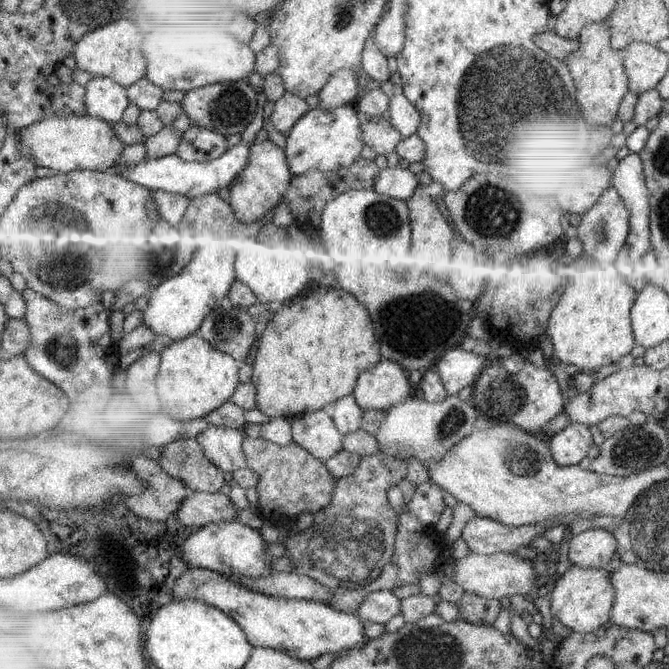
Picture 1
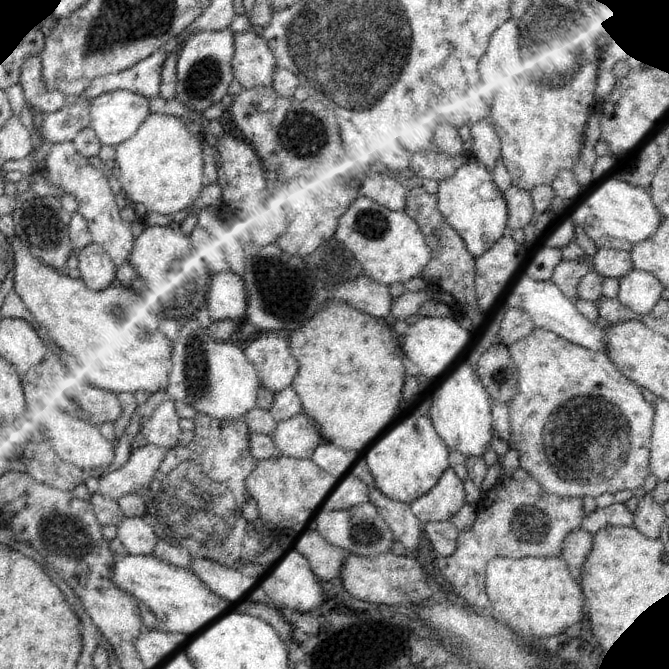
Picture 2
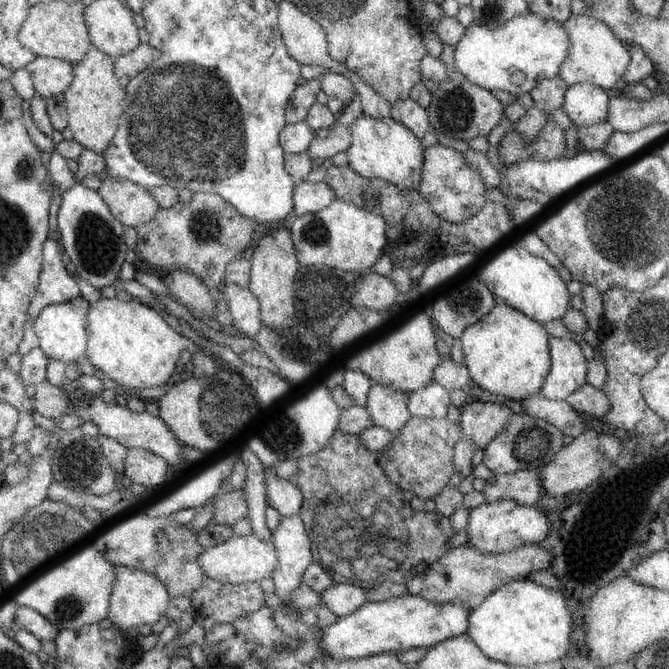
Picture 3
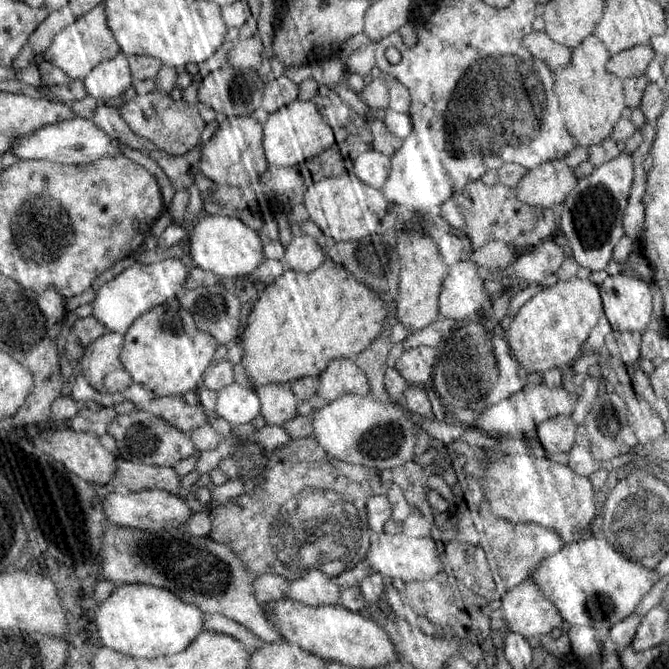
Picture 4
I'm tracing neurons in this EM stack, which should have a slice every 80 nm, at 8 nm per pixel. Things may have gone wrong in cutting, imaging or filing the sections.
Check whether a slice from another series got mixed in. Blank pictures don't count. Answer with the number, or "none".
none

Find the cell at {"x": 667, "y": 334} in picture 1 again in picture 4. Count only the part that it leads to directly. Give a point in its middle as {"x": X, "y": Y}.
{"x": 626, "y": 302}

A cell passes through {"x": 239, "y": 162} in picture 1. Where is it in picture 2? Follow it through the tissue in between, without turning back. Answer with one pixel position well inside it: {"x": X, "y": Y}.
{"x": 547, "y": 307}

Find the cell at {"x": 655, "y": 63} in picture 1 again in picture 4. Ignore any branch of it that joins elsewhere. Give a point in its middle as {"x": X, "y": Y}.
{"x": 633, "y": 62}

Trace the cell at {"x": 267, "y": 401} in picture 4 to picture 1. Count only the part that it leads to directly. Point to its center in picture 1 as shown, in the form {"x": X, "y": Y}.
{"x": 313, "y": 431}

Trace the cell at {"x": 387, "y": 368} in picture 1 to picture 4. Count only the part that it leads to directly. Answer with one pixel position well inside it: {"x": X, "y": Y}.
{"x": 343, "y": 377}

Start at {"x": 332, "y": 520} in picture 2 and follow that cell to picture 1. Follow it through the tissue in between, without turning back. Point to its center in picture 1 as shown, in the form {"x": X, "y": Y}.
{"x": 183, "y": 459}

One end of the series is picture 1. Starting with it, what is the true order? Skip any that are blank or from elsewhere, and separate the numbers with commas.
1, 2, 3, 4

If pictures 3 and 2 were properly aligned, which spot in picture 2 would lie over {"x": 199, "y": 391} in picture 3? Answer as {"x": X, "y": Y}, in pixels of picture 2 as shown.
{"x": 190, "y": 245}

